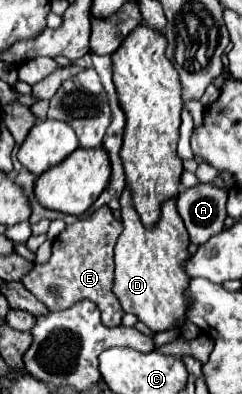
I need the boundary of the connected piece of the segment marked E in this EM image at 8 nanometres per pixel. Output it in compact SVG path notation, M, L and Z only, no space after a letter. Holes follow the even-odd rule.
M100 207L98 211L94 211L84 221L80 219L74 225L68 225L56 237L48 263L46 265L34 265L22 277L22 285L38 301L42 301L48 307L48 311L62 311L62 309L68 309L82 299L90 299L100 309L102 323L106 327L120 325L124 311L122 311L116 295L112 295L114 245L116 245L116 239L120 237L120 233L122 233L122 221L112 215L110 207ZM50 285L54 285L58 289L58 297L48 293Z

